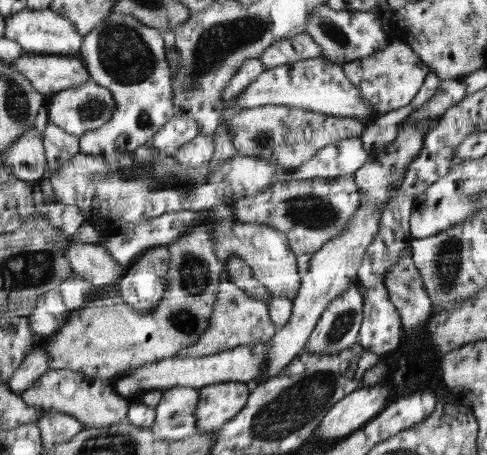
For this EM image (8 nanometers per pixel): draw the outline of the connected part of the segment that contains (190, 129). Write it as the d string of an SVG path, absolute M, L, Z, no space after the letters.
M190 116L173 117L152 136L150 145L159 152L176 157L178 150L199 134L200 128Z

